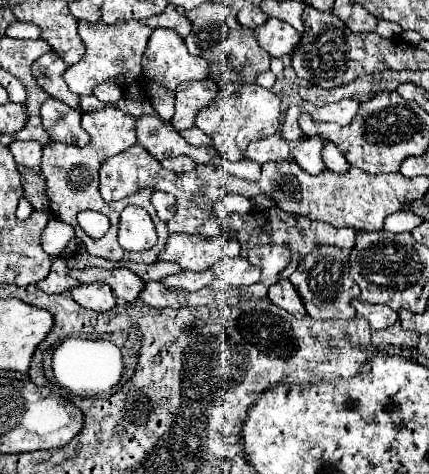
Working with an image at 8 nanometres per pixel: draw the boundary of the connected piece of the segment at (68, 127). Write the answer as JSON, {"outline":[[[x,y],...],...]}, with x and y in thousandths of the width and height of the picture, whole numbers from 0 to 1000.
{"outline":[[[110,211],[96,224],[100,270],[128,300],[161,300],[179,308],[207,304],[207,283],[189,270],[189,236],[161,228],[138,211]]]}

